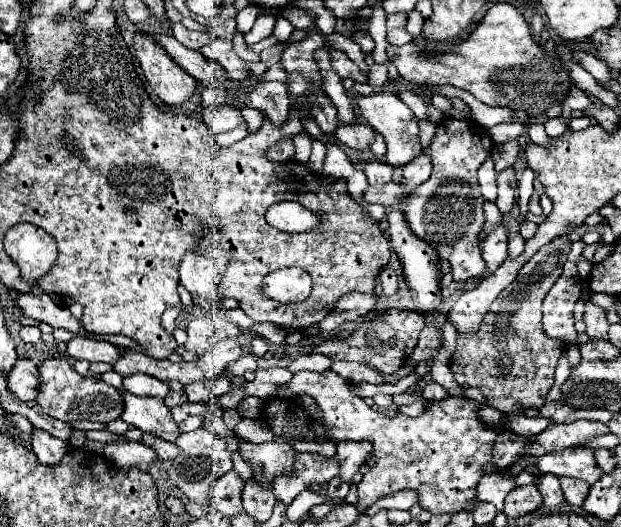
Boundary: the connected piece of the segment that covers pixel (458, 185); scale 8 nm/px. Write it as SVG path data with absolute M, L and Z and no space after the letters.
M442 120L430 144L430 158L434 166L432 176L424 184L420 184L412 194L400 192L394 184L386 184L380 190L364 190L366 202L396 208L404 214L408 228L420 240L428 242L442 260L450 262L454 282L468 282L486 274L486 262L478 246L478 234L484 224L484 196L480 194L476 178L480 164L484 164L492 150L492 140L486 134L486 128L474 120Z

